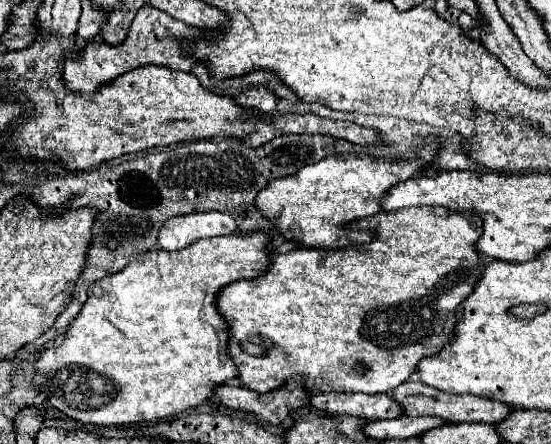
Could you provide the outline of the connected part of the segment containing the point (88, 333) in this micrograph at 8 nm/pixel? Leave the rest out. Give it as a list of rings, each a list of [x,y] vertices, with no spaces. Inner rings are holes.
[[[261,231],[199,239],[173,253],[163,249],[137,253],[123,271],[103,277],[89,287],[89,297],[81,313],[67,331],[55,339],[53,347],[41,351],[35,363],[35,383],[55,409],[81,423],[93,425],[153,423],[199,407],[213,397],[217,385],[239,377],[229,357],[227,321],[215,305],[217,293],[233,281],[265,275],[271,261],[269,235]]]

